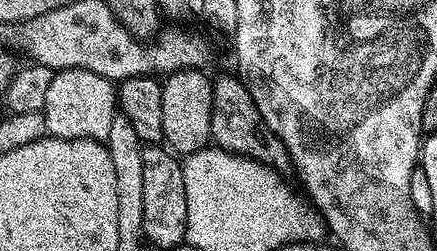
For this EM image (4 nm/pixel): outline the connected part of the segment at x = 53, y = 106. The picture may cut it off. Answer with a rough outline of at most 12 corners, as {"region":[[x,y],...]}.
{"region":[[55,71],[42,111],[53,138],[105,143],[117,87]]}

